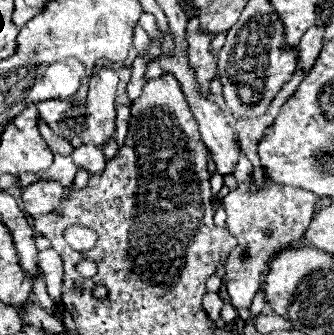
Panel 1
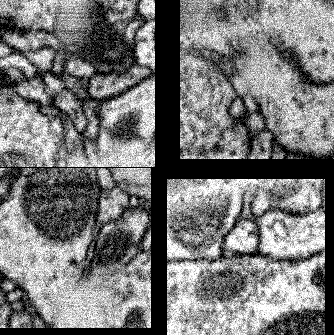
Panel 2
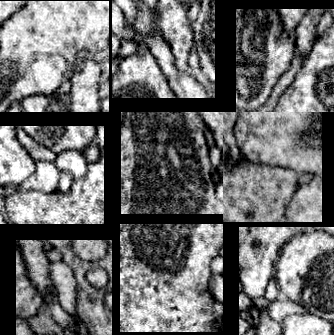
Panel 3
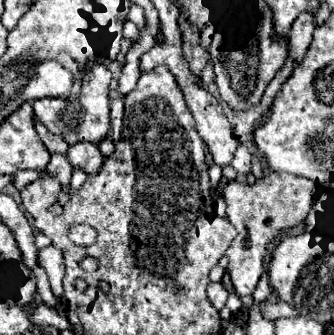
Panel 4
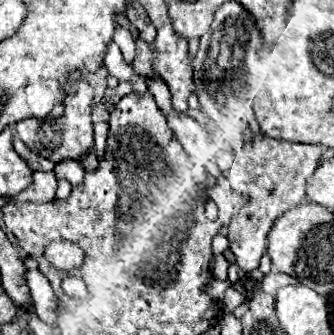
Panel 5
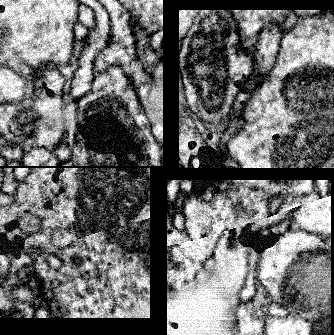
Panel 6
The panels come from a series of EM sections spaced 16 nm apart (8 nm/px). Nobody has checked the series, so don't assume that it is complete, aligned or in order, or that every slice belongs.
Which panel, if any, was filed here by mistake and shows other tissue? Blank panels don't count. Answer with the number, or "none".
2

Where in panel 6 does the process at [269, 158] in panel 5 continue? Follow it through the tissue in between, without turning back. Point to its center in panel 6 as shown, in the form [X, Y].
[215, 225]

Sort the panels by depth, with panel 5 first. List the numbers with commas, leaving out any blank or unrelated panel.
5, 3, 1, 4, 6

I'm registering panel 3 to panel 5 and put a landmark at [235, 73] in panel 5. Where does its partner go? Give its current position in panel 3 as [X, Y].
[256, 57]

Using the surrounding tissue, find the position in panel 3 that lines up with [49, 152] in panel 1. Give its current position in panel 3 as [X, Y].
[30, 161]

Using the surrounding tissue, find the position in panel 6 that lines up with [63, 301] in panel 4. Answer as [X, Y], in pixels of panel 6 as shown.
[37, 279]

